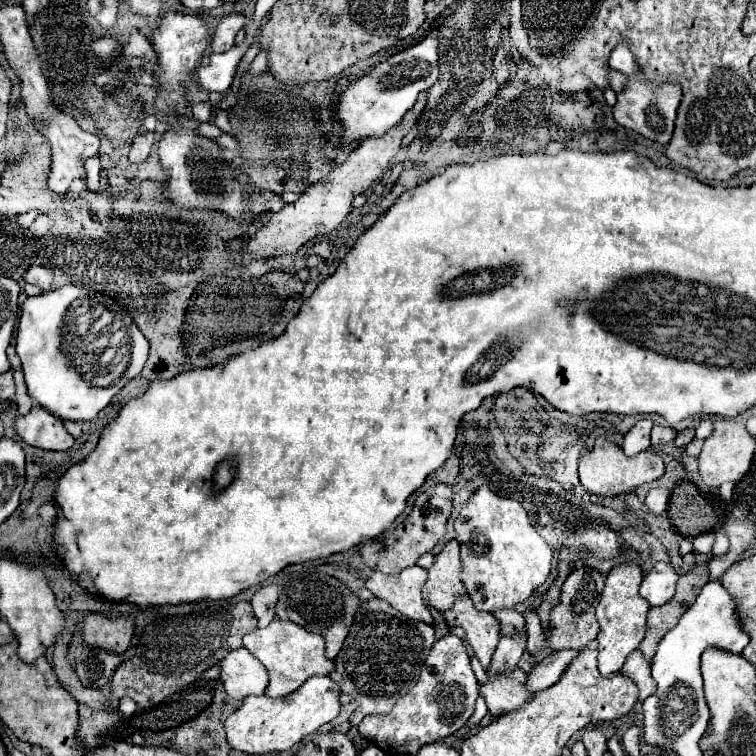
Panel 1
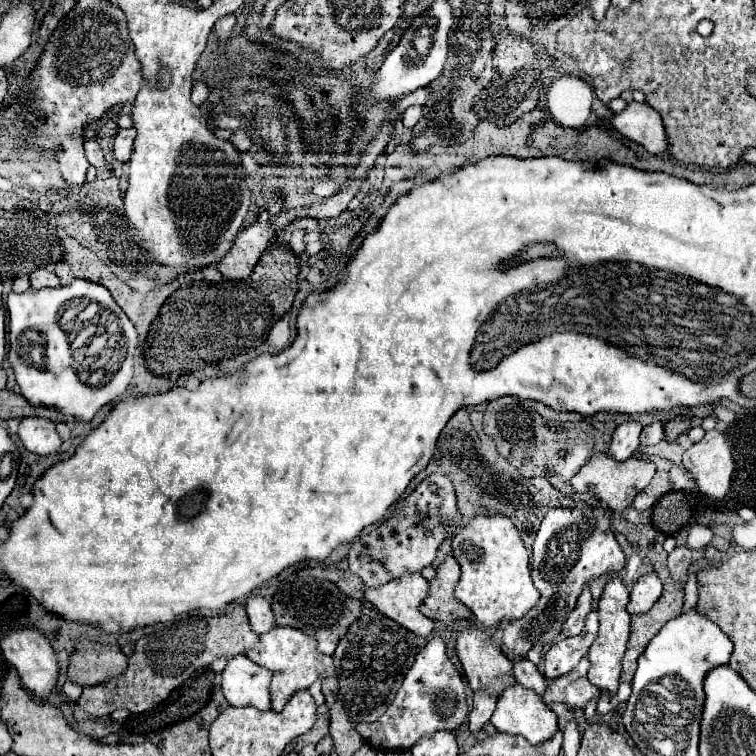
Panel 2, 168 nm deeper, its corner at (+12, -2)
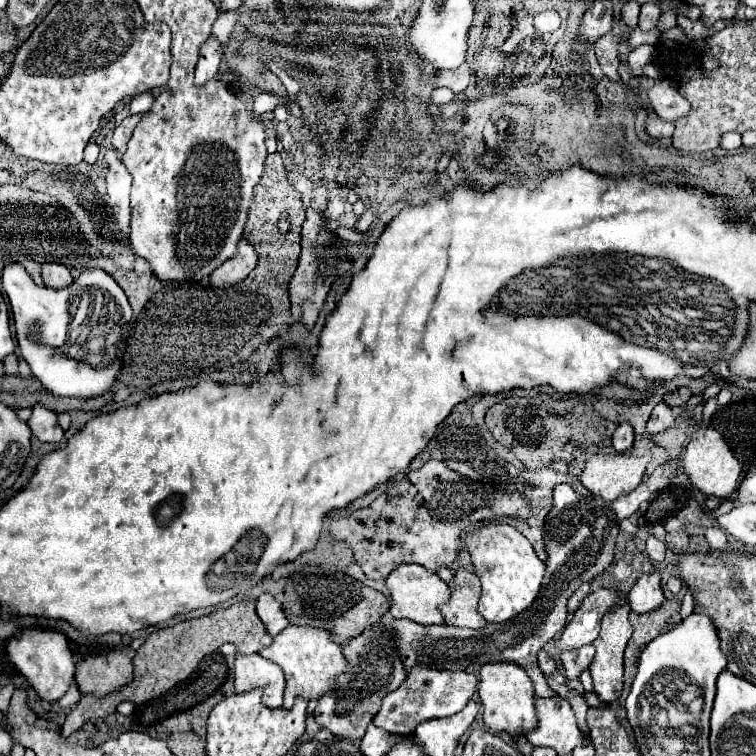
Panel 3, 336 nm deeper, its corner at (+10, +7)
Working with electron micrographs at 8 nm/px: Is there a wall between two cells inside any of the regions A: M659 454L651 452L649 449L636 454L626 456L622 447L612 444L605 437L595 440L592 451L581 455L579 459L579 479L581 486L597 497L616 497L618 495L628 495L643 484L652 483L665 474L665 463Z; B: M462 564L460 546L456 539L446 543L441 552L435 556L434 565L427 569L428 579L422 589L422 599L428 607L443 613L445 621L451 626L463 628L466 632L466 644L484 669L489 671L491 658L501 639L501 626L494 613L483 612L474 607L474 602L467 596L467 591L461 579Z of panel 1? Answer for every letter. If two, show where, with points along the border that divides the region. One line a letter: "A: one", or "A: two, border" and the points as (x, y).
A: one
B: two, border (466, 595), (459, 596), (451, 607), (443, 613)

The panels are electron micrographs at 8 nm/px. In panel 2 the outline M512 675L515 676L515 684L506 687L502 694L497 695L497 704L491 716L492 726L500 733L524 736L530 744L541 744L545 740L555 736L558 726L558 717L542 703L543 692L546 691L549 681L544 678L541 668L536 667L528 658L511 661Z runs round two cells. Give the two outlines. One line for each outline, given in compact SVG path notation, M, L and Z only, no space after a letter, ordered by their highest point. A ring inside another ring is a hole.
M528 658L511 661L512 675L515 676L515 682L522 684L525 688L531 688L539 696L543 696L549 681L544 678L541 668L536 667Z
M518 682L511 684L511 687L506 687L502 694L497 695L496 709L489 722L500 733L524 736L525 740L535 745L552 739L559 729L558 717L548 708L548 705L542 703L542 697Z

